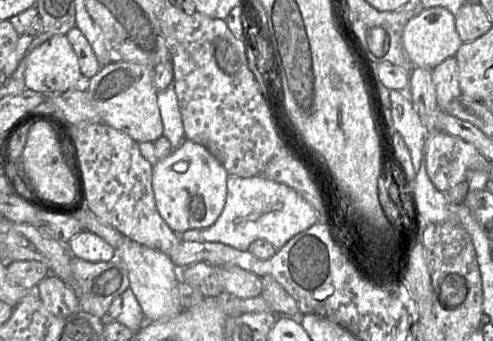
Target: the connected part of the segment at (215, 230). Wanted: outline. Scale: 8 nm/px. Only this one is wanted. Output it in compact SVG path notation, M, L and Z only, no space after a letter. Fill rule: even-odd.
M229 175L226 202L216 222L208 228L187 230L180 235L180 238L184 242L220 242L240 251L248 251L253 241L264 239L272 244L276 250L279 250L292 237L310 228L318 221L317 212L311 205L287 185L267 179L263 175L246 178Z

